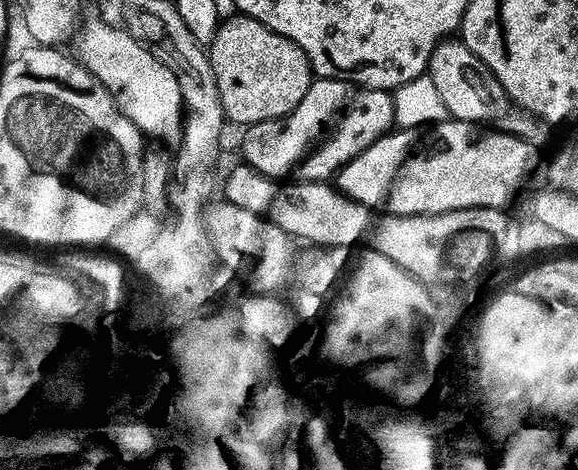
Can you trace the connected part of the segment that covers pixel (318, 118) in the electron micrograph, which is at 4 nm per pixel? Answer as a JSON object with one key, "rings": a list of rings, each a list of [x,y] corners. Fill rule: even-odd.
{"rings":[[[317,77],[293,111],[280,119],[248,124],[241,139],[241,151],[246,164],[274,181],[292,177],[319,183],[332,180],[382,138],[394,123],[394,96],[390,92]]]}

